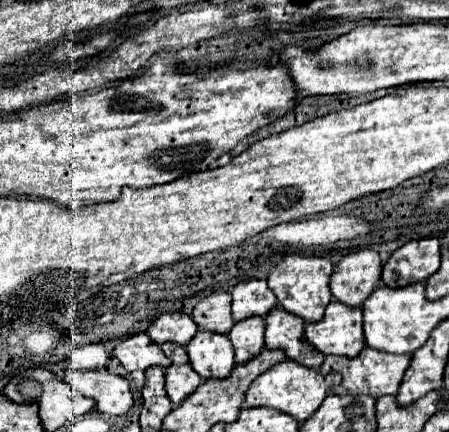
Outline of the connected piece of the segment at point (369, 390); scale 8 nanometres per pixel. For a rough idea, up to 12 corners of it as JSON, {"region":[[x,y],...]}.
{"region":[[412,354],[331,358],[351,396],[395,396]]}

